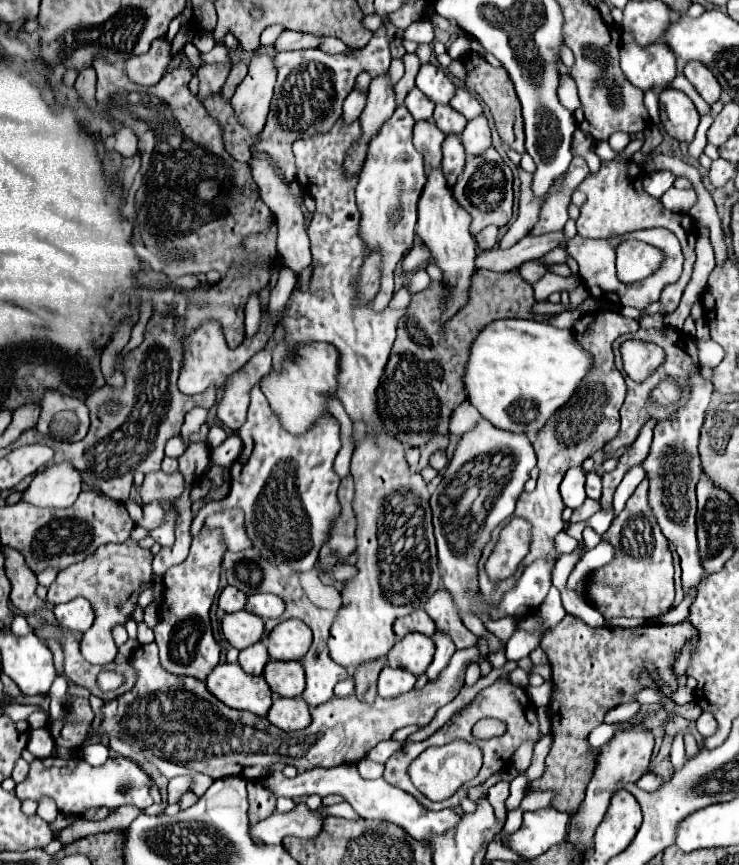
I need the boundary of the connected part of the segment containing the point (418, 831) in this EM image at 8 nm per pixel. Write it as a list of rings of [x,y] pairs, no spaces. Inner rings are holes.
[[[341,764],[337,768],[313,768],[313,770],[297,774],[297,776],[305,776],[303,784],[301,784],[303,794],[319,794],[321,798],[329,796],[329,794],[341,794],[361,818],[393,822],[417,840],[429,840],[431,834],[443,834],[445,830],[457,826],[459,814],[455,814],[453,810],[431,812],[431,810],[423,808],[411,794],[407,794],[395,786],[389,786],[383,778],[377,778],[377,780],[361,778],[357,774],[355,764]]]

